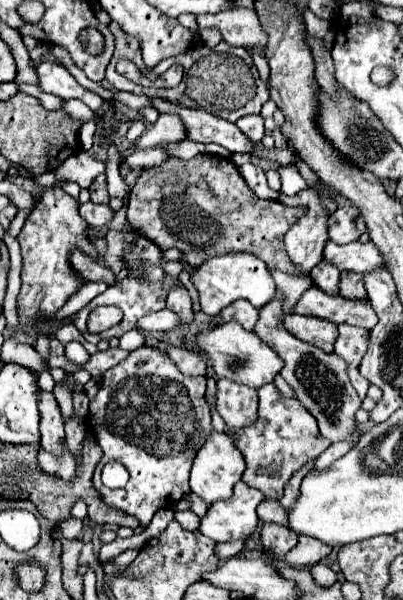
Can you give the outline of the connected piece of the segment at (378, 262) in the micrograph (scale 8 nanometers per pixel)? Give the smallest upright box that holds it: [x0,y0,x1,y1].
[324,240,386,272]

